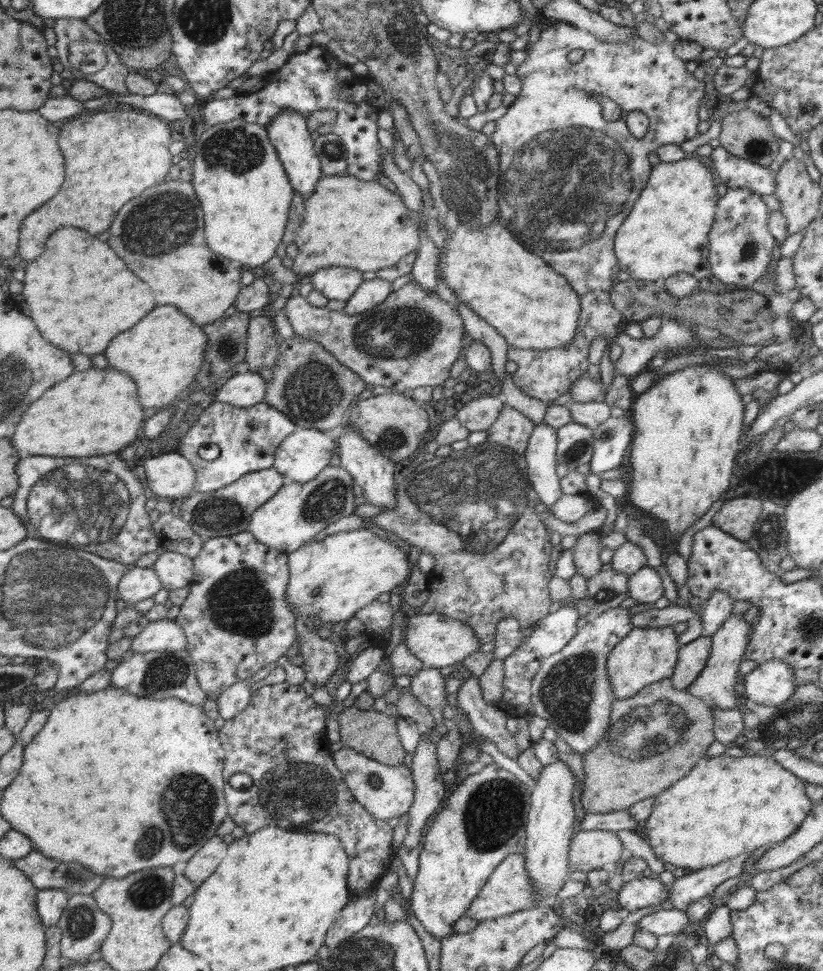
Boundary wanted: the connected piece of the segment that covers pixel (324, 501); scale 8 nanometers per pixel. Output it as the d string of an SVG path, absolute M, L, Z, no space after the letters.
M328 465L310 482L286 481L280 490L259 506L251 516L247 531L260 543L275 550L291 553L312 542L329 524L350 516L357 508L352 475L341 465Z

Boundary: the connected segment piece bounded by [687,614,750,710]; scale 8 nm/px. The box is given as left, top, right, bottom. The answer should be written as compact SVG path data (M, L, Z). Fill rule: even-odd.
M731 614L729 619L711 636L711 653L703 666L704 670L700 672L696 682L687 689L692 697L700 699L713 710L729 710L738 705L738 695L735 694L738 666L744 659L749 642L748 634L750 634L750 624L746 623L743 616L744 614Z

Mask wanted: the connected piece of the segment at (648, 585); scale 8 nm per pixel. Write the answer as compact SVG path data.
M640 567L629 575L627 597L634 598L639 603L654 605L663 596L662 579L652 567Z

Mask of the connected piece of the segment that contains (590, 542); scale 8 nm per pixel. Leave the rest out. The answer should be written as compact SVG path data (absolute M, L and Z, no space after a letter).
M599 531L584 532L580 534L576 545L573 546L573 559L576 565L576 572L586 580L600 572L603 565L600 561L602 535Z

